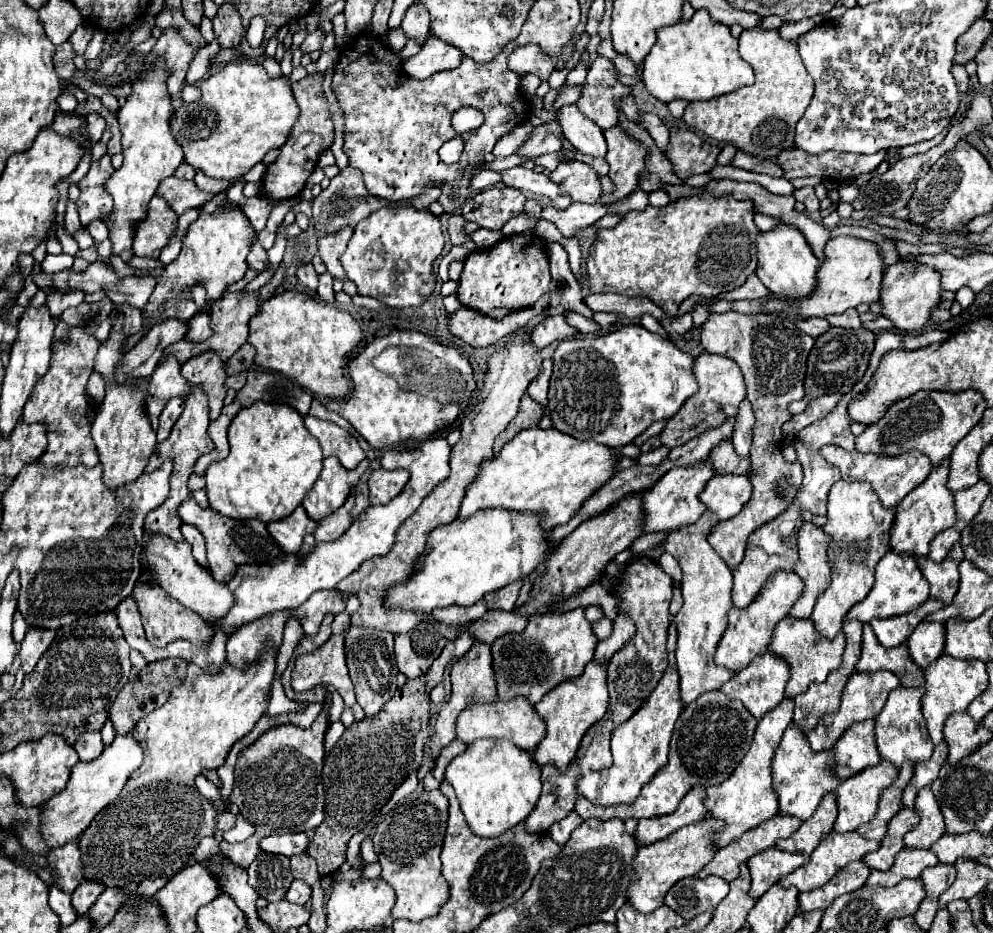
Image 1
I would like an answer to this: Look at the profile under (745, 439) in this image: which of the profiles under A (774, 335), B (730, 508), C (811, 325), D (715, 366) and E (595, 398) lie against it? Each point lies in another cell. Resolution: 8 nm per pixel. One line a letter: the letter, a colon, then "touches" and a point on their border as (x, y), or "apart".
A: touches (753, 425)
B: apart
C: apart
D: touches (739, 405)
E: apart

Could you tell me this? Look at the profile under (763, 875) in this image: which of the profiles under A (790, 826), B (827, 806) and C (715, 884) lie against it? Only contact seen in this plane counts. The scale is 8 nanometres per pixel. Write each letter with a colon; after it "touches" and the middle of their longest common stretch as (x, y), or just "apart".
A: touches (760, 852)
B: touches (791, 852)
C: apart

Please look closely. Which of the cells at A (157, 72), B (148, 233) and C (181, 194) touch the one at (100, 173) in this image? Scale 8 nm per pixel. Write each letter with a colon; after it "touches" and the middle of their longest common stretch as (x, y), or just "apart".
A: touches (109, 194)
B: apart
C: apart

